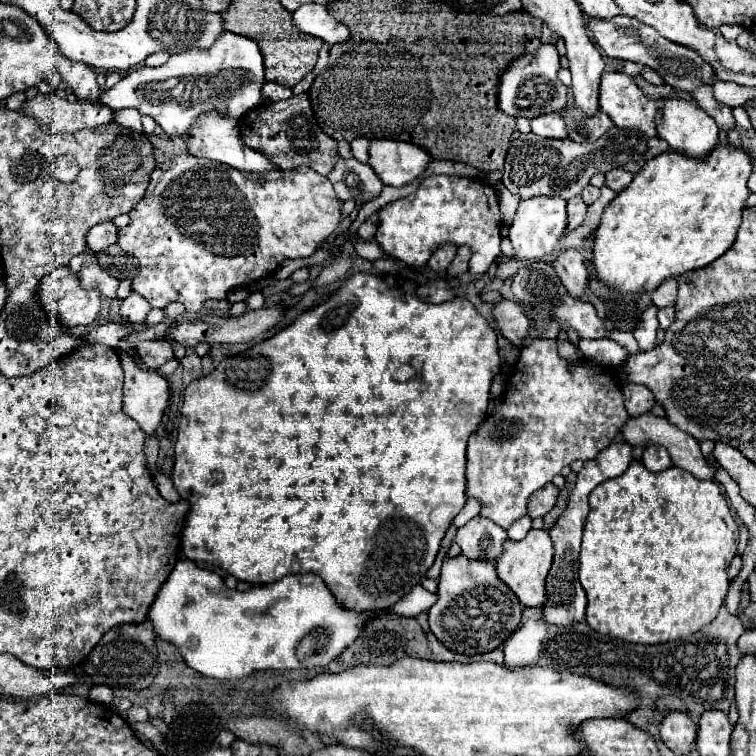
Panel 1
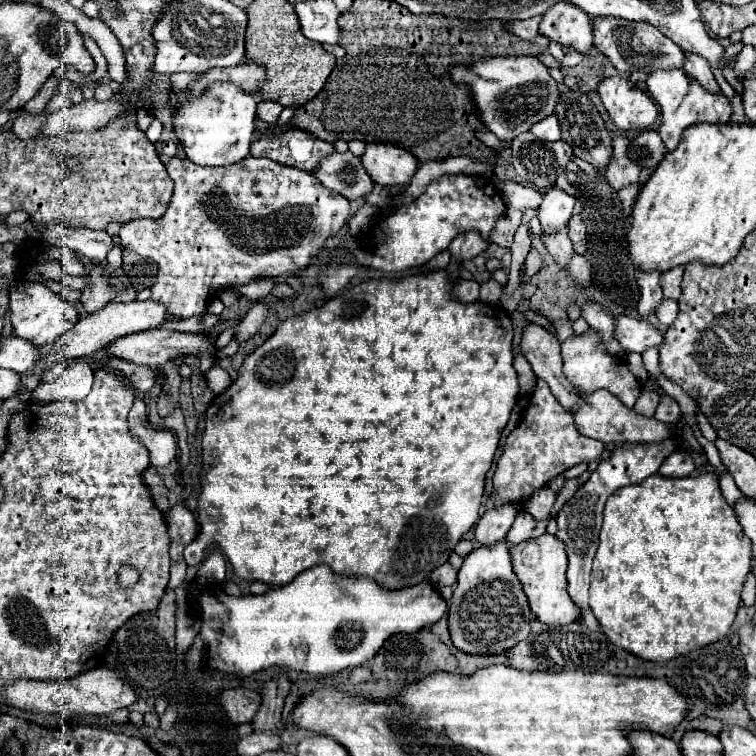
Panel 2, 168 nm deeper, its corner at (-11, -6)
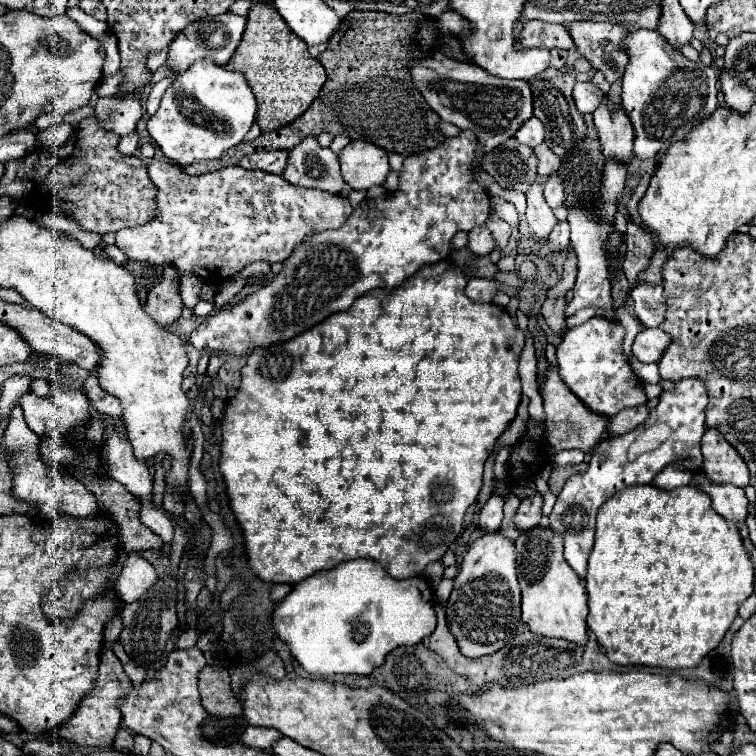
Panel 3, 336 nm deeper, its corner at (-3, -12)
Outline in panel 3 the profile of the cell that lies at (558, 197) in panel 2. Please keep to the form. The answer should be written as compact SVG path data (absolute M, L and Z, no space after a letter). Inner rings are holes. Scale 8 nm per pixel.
M557 174L549 176L547 182L545 182L545 200L551 208L557 208L557 206L563 206L565 202L565 190L563 190L563 182Z

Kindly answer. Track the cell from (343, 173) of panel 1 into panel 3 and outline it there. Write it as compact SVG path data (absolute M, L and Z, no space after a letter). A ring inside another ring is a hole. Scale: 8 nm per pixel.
M315 136L303 138L297 148L289 150L287 168L281 176L291 184L321 188L333 194L339 194L345 186L337 156L329 148L319 146Z

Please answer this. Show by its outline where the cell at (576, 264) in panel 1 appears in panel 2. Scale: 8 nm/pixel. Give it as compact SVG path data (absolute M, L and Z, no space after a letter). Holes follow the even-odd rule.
M567 228L559 230L557 234L545 234L545 236L541 236L541 240L543 240L545 248L549 250L549 254L553 256L553 260L555 260L561 268L569 270L569 260L573 258L575 252L573 252L571 240L569 240L569 236L567 236Z

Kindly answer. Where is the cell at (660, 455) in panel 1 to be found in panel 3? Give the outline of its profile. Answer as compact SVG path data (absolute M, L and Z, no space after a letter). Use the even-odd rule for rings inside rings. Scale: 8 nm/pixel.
M667 466L665 470L661 470L657 474L657 478L653 480L653 484L659 486L659 488L663 488L663 490L675 490L679 486L687 486L691 480L693 480L693 476L689 472L677 470L675 466Z

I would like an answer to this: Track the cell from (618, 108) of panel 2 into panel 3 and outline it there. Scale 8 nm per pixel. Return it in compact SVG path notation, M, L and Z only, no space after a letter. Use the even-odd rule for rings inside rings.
M577 82L573 88L573 100L575 100L575 106L579 108L581 114L595 112L595 108L603 100L603 96L605 94L591 82Z

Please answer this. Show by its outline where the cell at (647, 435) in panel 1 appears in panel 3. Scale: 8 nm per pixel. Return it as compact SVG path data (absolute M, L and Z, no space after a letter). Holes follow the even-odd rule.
M555 368L547 370L547 380L543 384L541 396L543 396L543 406L545 406L545 440L547 444L551 444L549 446L551 452L561 452L565 448L579 448L583 452L591 452L593 446L605 434L609 418L587 410L583 402L579 402L579 398L573 396L573 392L563 384Z

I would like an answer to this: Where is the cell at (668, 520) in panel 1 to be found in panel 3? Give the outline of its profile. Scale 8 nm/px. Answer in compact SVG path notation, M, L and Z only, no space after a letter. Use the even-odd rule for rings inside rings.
M653 484L645 486L629 486L615 496L611 496L597 514L597 530L595 530L595 546L589 558L589 570L585 576L585 586L587 586L587 606L589 606L589 616L587 616L587 626L595 634L597 642L605 646L605 654L609 660L615 664L627 666L627 664L641 664L641 666L659 666L659 668L693 668L697 666L711 650L719 646L723 640L725 632L731 628L739 606L743 600L747 600L753 594L753 564L743 548L739 528L731 524L729 520L723 520L713 508L711 500L705 492L701 492L697 486L681 486L675 490L661 490L655 488Z

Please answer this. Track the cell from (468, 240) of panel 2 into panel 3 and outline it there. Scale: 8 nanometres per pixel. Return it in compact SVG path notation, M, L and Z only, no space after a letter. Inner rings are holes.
M479 226L479 228L473 228L469 232L469 244L467 246L471 248L473 254L485 256L485 254L491 254L497 248L497 242L493 240L487 226Z

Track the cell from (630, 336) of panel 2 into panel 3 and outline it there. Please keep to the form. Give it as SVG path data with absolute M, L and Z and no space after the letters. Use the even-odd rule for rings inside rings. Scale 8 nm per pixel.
M647 328L633 342L633 356L641 362L659 362L671 338L661 328Z

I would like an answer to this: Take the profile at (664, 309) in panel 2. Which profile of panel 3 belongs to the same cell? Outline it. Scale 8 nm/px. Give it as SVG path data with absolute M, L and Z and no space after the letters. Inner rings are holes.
M641 282L631 290L631 298L633 298L633 308L637 318L647 328L657 328L663 322L665 308L667 308L663 286Z

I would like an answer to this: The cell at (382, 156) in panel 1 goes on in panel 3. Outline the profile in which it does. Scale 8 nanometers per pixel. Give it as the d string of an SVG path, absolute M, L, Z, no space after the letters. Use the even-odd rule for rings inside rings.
M365 140L349 142L337 158L341 164L341 174L353 190L381 186L389 174L387 152L375 144L367 144Z

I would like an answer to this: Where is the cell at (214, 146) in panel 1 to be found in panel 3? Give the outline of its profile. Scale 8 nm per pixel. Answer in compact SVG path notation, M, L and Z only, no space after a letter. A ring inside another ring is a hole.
M197 60L195 64L191 64L191 68L187 68L187 72L175 74L171 86L165 90L161 98L157 112L147 122L147 132L161 148L161 152L175 164L185 166L201 160L213 160L221 158L223 152L237 146L245 138L245 134L251 130L255 122L255 108L255 96L241 72L227 70L225 66L211 64L209 60Z

